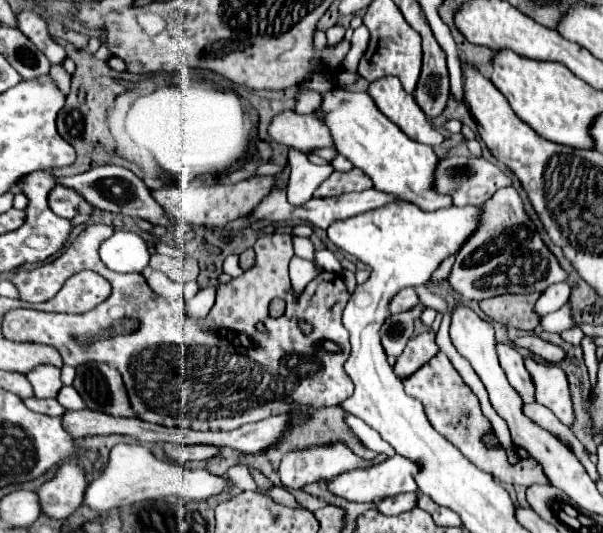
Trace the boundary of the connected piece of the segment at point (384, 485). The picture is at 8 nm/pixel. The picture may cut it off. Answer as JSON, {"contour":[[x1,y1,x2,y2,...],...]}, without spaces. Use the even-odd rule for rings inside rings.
{"contour":[[394,455,394,457,388,457,386,461,382,461,378,465,368,465,368,467,360,467,360,469,352,469,352,471,336,475,328,483,328,491,332,495,344,497,346,501,374,503,374,501,382,501,386,497,394,497,398,493,418,491,418,485,414,481,416,473,418,473,418,467,414,465,414,461,406,461,406,457,402,457,402,455]]}

